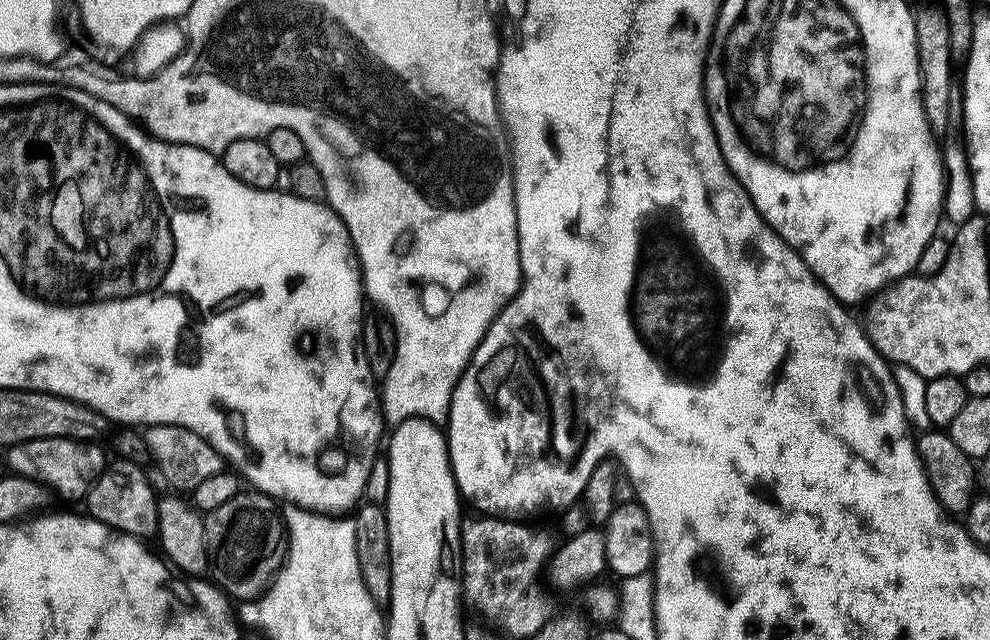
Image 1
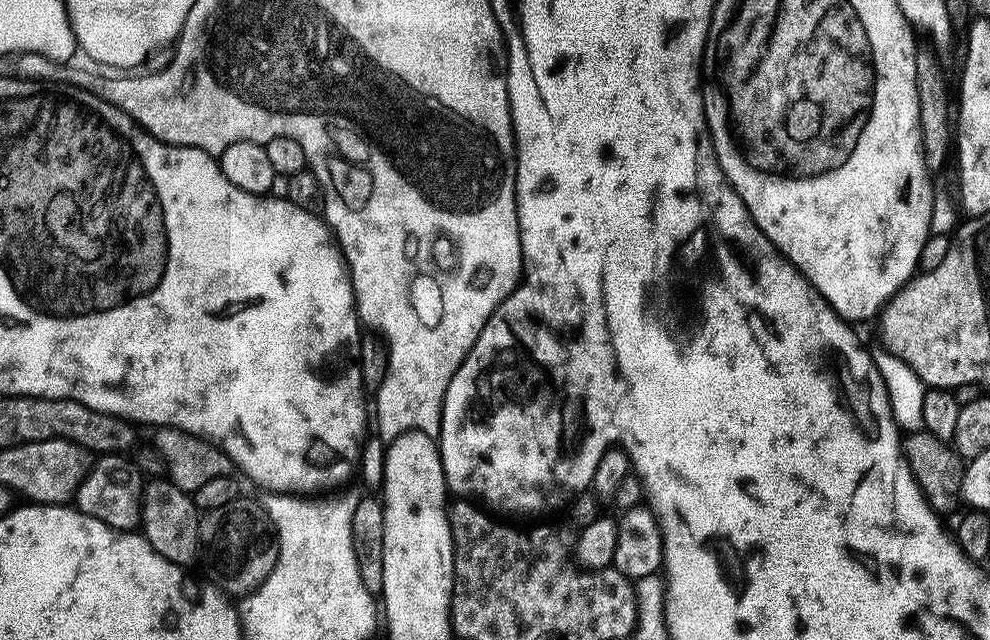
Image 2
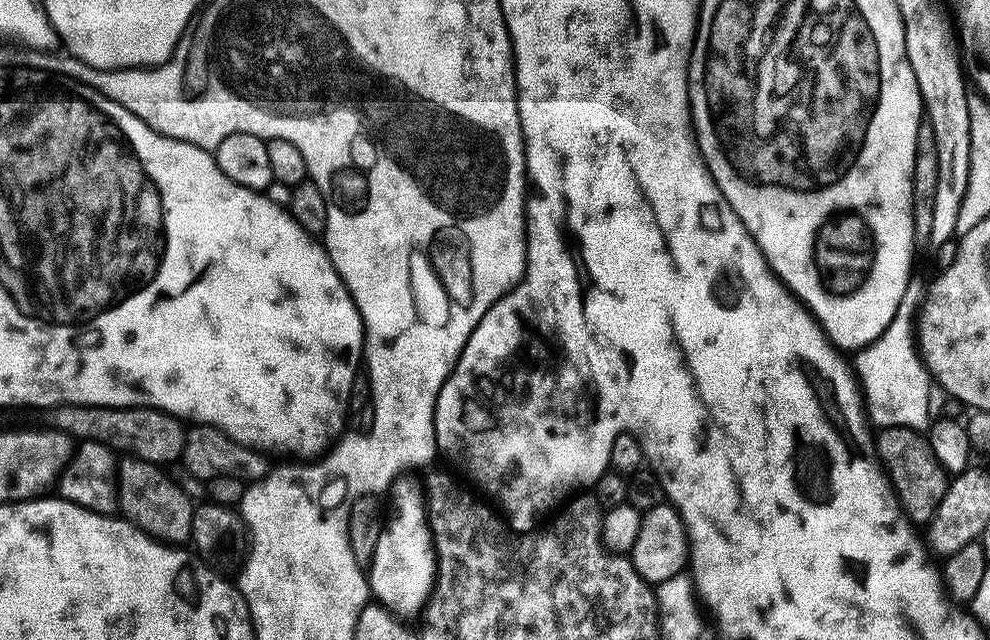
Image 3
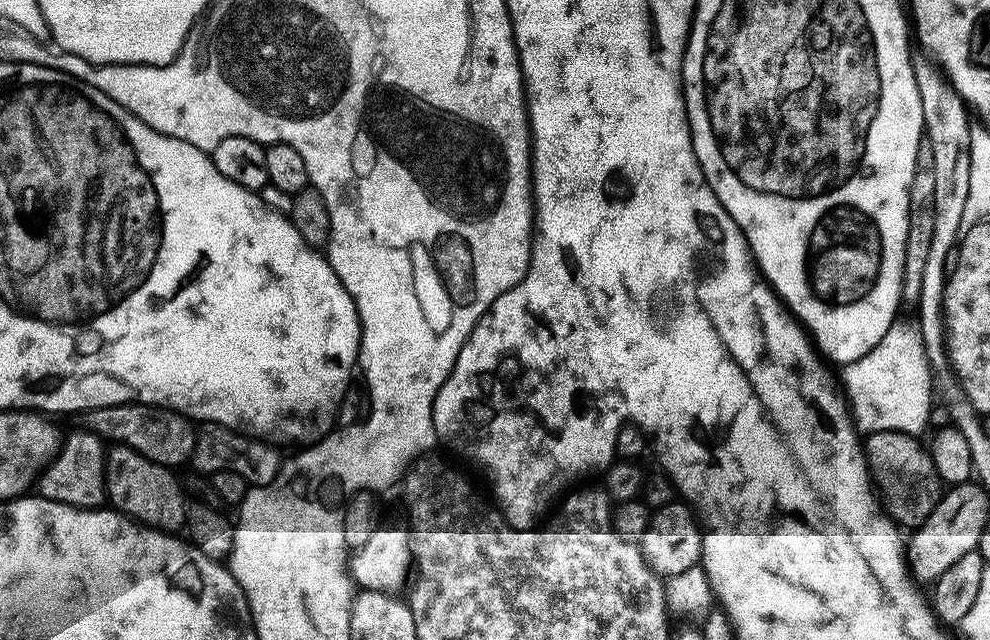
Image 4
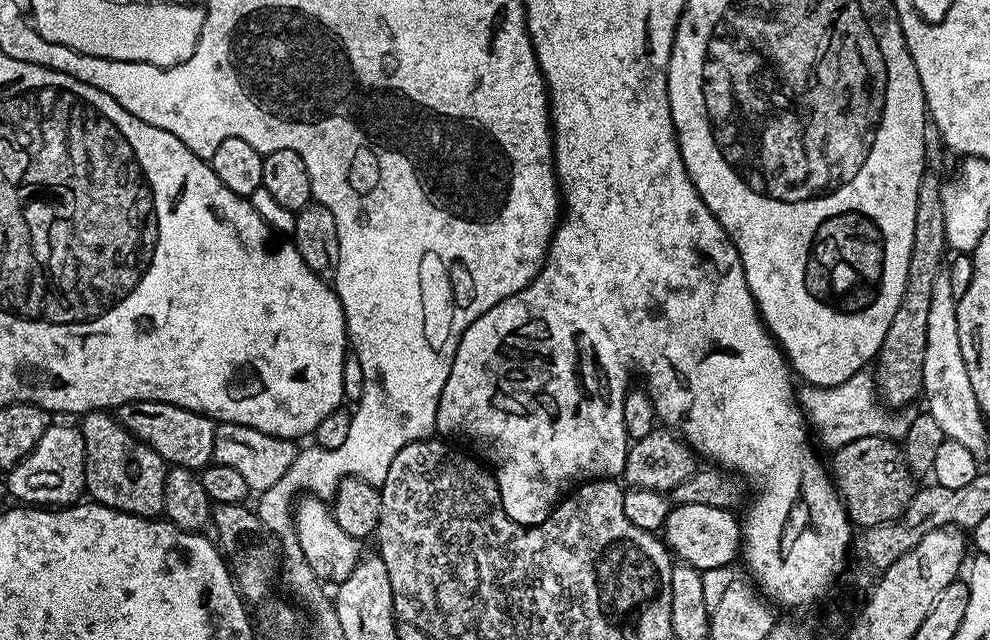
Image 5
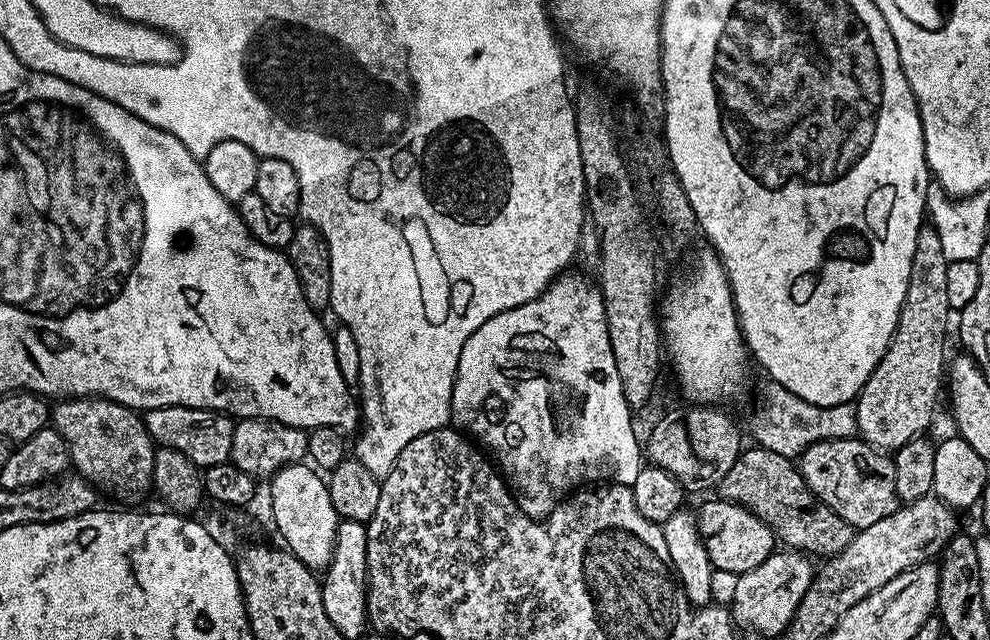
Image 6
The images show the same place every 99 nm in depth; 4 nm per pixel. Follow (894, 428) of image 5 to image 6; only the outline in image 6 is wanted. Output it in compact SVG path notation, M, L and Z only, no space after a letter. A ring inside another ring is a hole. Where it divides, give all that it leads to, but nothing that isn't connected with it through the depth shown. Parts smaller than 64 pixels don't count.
M771 382L765 383L764 388L764 405L761 406L760 412L752 416L752 436L757 445L766 450L774 450L774 454L782 454L789 458L798 458L801 453L808 449L809 444L822 442L823 440L847 440L857 435L856 431L856 410L852 404L839 404L838 406L814 406L798 394L790 394L780 384Z

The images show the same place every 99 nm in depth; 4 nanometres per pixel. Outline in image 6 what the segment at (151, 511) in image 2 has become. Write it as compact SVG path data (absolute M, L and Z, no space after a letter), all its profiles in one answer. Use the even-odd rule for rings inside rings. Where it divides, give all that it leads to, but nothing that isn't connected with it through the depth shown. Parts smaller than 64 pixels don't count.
M77 396L64 398L51 409L50 424L66 442L72 455L71 467L97 489L108 492L121 492L124 496L140 496L152 492L154 488L154 454L156 448L152 435L146 430L144 417L135 408L128 408L101 396Z

